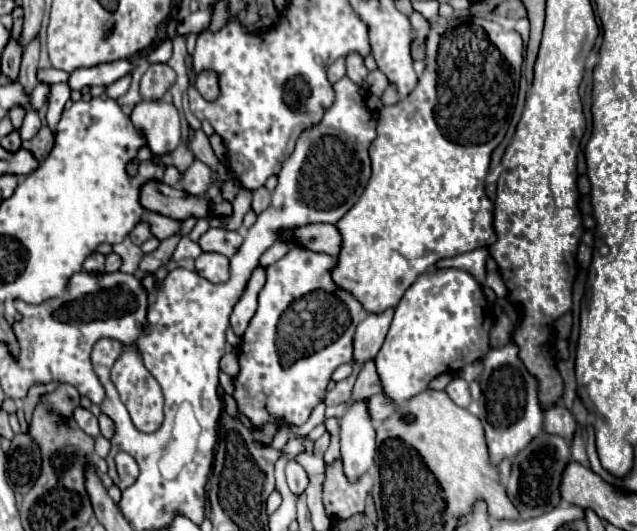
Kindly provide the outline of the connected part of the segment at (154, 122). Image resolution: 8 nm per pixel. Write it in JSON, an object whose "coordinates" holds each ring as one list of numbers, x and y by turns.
{"coordinates":[[140,101,130,115,134,127,146,139,154,153,154,161,162,165,162,155,180,145,180,117,172,103,166,101]]}

